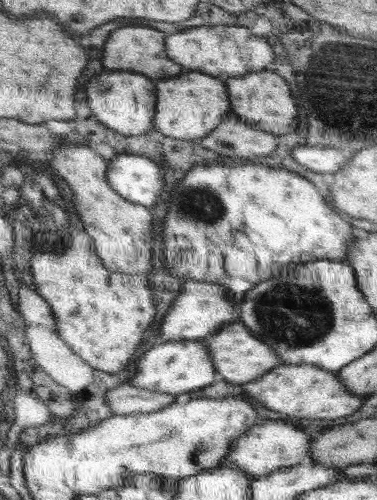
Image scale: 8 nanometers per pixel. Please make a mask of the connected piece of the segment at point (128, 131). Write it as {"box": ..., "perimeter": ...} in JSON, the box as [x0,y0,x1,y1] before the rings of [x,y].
{"box":[86,71,157,136],"perimeter":[[[104,71],[94,75],[86,85],[88,107],[100,123],[125,136],[135,136],[154,131],[153,115],[157,98],[157,89],[152,79],[128,71]]]}

